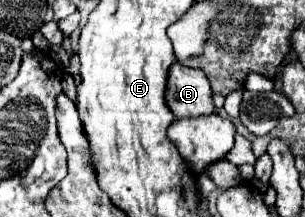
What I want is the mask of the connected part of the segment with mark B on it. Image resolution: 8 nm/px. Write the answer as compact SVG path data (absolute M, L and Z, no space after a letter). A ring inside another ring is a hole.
M178 62L170 68L166 102L178 120L216 112L206 74L200 68L188 68Z

